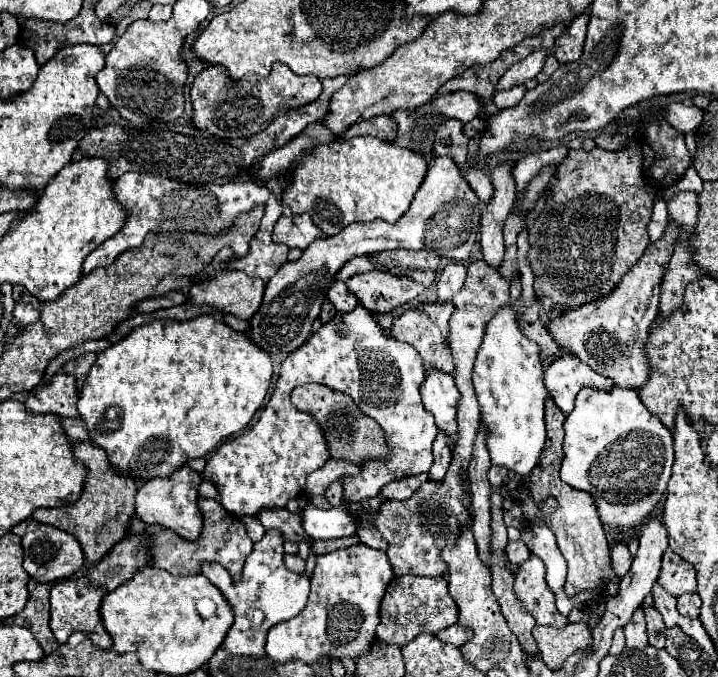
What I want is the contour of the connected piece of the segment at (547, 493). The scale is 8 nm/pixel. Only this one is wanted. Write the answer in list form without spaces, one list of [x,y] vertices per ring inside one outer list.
[[[555,461],[555,465],[539,465],[535,463],[535,469],[531,469],[531,473],[527,475],[527,489],[533,497],[533,501],[537,505],[541,505],[547,497],[557,499],[557,509],[549,515],[537,515],[557,537],[557,545],[567,561],[569,573],[567,573],[567,581],[565,581],[565,593],[569,597],[573,597],[579,591],[587,591],[593,589],[599,583],[609,583],[613,581],[615,573],[611,569],[611,561],[609,561],[609,543],[607,543],[607,535],[603,531],[603,525],[599,521],[597,515],[597,505],[593,501],[593,497],[585,491],[577,491],[571,485],[563,483],[559,479],[559,467],[561,461]]]

